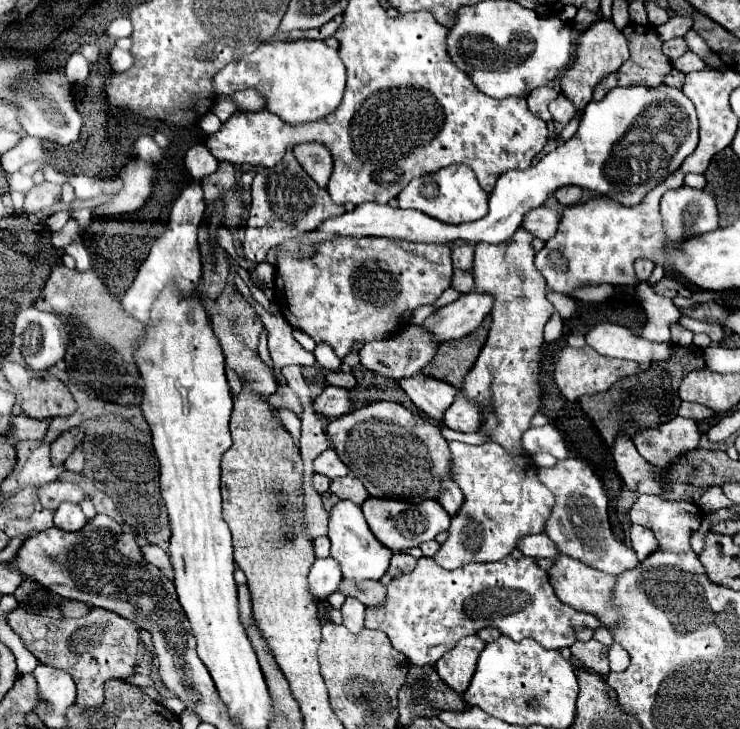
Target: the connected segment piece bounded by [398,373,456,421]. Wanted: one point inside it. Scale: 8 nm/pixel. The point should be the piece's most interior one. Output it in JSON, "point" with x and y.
{"point":[432,397]}

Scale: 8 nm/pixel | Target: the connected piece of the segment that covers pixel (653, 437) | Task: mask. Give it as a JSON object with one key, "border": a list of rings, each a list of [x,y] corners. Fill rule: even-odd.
{"border":[[[674,417],[672,421],[650,429],[648,433],[638,433],[634,445],[638,453],[656,467],[666,467],[672,457],[680,455],[682,451],[696,449],[700,441],[700,433],[696,421]]]}

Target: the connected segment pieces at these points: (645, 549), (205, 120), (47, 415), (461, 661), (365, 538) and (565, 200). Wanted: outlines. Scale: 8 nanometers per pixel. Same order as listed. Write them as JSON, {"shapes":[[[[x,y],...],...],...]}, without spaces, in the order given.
{"shapes":[[[[632,525],[632,529],[630,529],[630,539],[632,539],[632,547],[634,547],[634,551],[636,551],[636,555],[638,555],[640,561],[644,561],[644,559],[650,557],[656,549],[660,549],[656,535],[654,535],[650,529],[646,529],[646,527]]],[[[210,111],[210,113],[206,113],[206,115],[200,119],[200,127],[202,127],[202,131],[218,131],[218,129],[222,127],[222,123],[220,123],[220,119]]],[[[4,363],[2,373],[12,389],[22,397],[22,413],[26,417],[44,421],[72,415],[76,411],[76,403],[60,379],[38,379],[18,363]]],[[[478,635],[464,637],[452,651],[442,655],[440,661],[436,663],[436,671],[440,679],[456,693],[464,693],[464,689],[472,679],[478,655],[484,649],[484,645],[486,643],[480,641]]],[[[338,501],[334,505],[332,515],[330,515],[330,525],[328,525],[328,539],[332,541],[330,555],[338,561],[344,581],[358,585],[366,579],[378,581],[386,573],[392,551],[384,549],[384,545],[374,537],[368,524],[364,521],[362,509],[358,505],[354,505],[352,501]]],[[[580,187],[558,189],[554,195],[556,195],[556,199],[558,199],[562,205],[570,207],[570,205],[576,205],[576,203],[580,203],[580,199],[582,199],[582,189],[580,189]]]]}

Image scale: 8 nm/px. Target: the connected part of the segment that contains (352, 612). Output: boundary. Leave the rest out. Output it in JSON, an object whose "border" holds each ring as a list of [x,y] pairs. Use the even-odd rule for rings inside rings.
{"border":[[[346,597],[346,603],[342,605],[342,617],[344,617],[344,625],[352,631],[358,633],[364,629],[364,613],[366,613],[366,605],[362,605],[358,599],[354,597]]]}

